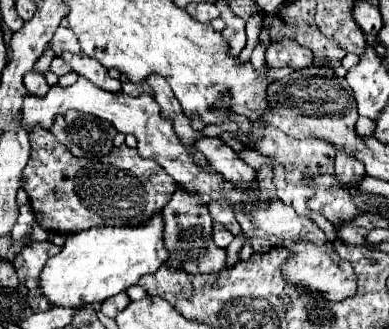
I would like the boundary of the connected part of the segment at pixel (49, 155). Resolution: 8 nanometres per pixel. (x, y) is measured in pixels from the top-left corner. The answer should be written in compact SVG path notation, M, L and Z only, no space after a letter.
M31 128L29 138L31 138L31 156L27 166L23 168L21 178L23 178L23 188L29 194L31 208L35 212L35 220L47 232L69 236L103 224L139 226L145 224L153 214L161 212L163 206L169 202L171 194L177 190L177 184L169 178L169 174L165 174L161 166L157 166L157 162L141 158L137 150L129 148L127 144L121 144L113 148L105 158L91 162L87 158L77 158L69 154L69 150L65 150L65 146L61 146L61 142L57 142L53 134L45 128Z

